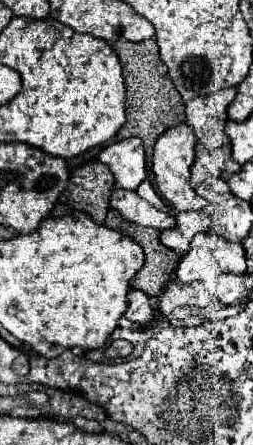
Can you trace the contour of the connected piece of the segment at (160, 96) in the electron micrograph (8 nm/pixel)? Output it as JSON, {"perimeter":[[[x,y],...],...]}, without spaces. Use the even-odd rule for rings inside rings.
{"perimeter":[[[148,38],[144,42],[116,42],[112,48],[120,58],[124,80],[126,80],[126,122],[118,130],[114,140],[132,138],[132,136],[142,138],[146,158],[150,162],[152,148],[154,148],[158,136],[162,132],[166,132],[168,128],[186,122],[184,102],[182,102],[178,90],[174,88],[164,62],[158,56],[158,44],[154,38]]]}

